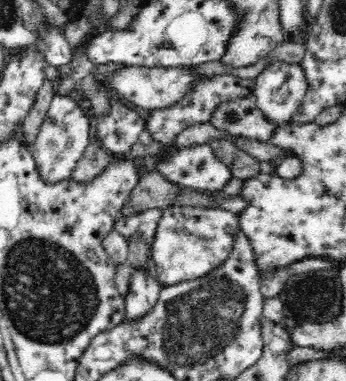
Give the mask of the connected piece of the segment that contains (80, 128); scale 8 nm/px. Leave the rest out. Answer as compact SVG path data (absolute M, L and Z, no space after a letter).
M55 93L36 139L31 144L36 170L45 185L54 185L70 178L78 159L82 157L82 153L90 144L90 115L84 114L77 100L81 98L75 98L70 93L63 96Z

